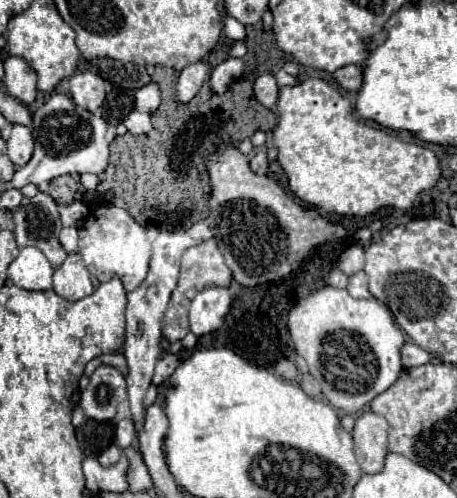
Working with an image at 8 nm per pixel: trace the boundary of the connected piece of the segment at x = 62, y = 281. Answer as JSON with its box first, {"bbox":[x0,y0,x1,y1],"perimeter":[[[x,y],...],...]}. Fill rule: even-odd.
{"bbox":[54,253,100,301],"perimeter":[[[78,253],[68,255],[62,267],[54,271],[54,291],[66,301],[78,301],[82,297],[88,297],[98,285],[100,281],[90,275]]]}

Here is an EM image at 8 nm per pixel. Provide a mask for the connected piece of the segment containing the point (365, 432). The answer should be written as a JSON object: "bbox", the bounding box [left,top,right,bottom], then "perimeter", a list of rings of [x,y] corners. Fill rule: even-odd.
{"bbox":[354,411,388,473],"perimeter":[[[372,411],[362,413],[354,427],[354,451],[364,473],[382,471],[388,453],[388,421]]]}

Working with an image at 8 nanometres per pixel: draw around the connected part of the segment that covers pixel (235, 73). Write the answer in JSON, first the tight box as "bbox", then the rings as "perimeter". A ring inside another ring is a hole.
{"bbox":[208,57,244,95],"perimeter":[[[230,57],[230,59],[222,61],[222,63],[212,71],[212,75],[210,75],[210,79],[208,79],[208,85],[210,85],[210,89],[212,89],[214,93],[222,95],[222,93],[228,91],[228,87],[230,87],[236,79],[242,77],[242,71],[244,71],[244,61]]]}

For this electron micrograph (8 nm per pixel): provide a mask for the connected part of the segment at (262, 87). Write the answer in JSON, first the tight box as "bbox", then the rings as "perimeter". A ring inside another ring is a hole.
{"bbox":[254,73,278,109],"perimeter":[[[262,73],[256,81],[254,81],[254,95],[256,99],[272,109],[276,105],[276,99],[278,99],[278,85],[276,85],[276,77],[272,73]]]}

